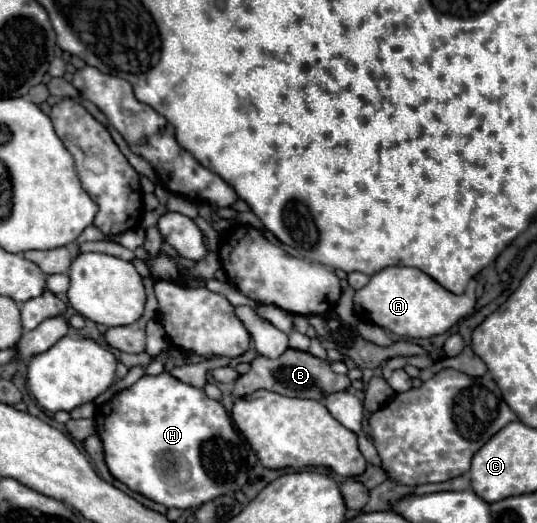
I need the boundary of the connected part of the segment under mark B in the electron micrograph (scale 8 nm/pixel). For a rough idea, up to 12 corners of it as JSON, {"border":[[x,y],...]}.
{"border":[[287,348],[257,356],[233,398],[271,390],[323,400],[351,380],[327,360]]}

